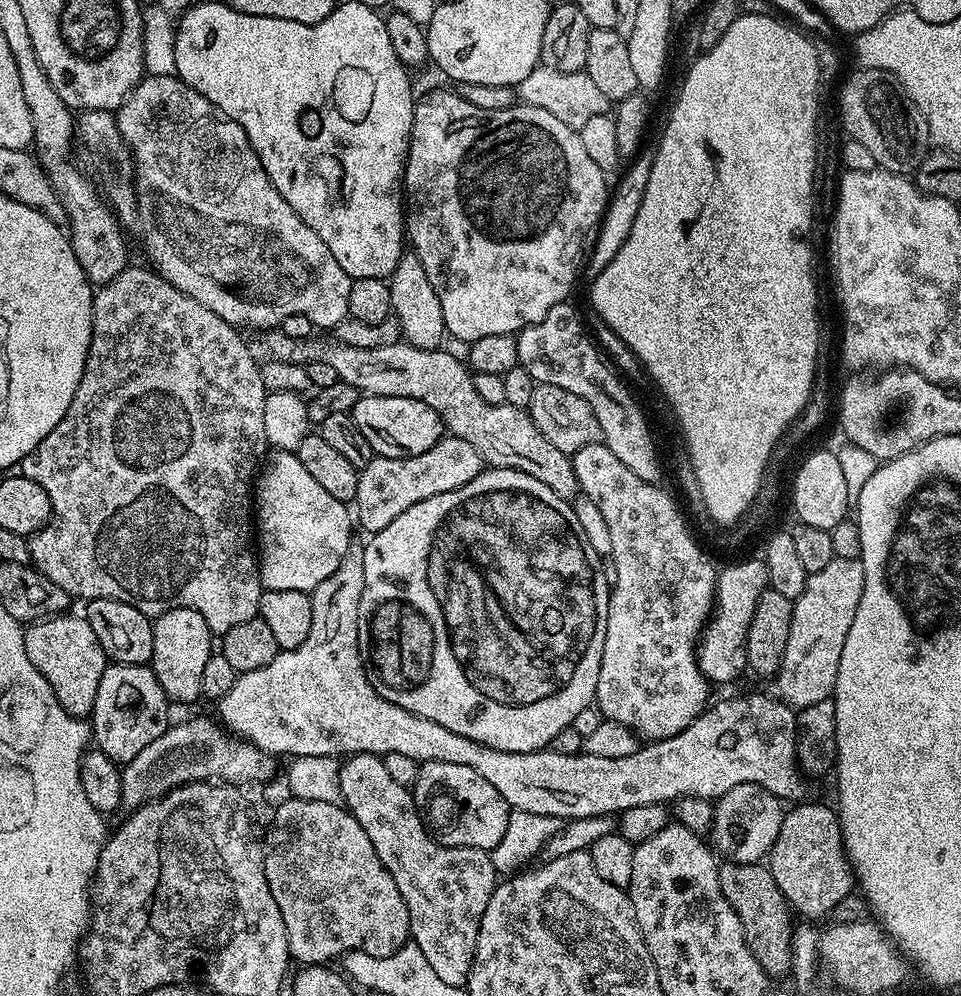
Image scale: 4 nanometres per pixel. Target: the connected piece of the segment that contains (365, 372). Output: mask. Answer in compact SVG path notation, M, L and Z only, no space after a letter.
M276 330L271 333L272 352L271 359L283 364L309 364L310 362L326 362L334 369L340 379L340 384L349 384L357 388L357 393L369 396L397 396L398 398L414 398L418 402L426 402L430 410L438 414L438 418L444 423L445 429L451 435L462 438L462 442L470 442L474 450L484 460L485 465L493 468L509 468L530 474L530 478L538 478L538 482L550 486L558 498L569 502L575 501L578 496L578 485L574 466L569 453L558 450L538 426L529 418L527 411L523 408L515 408L509 404L491 404L474 390L473 373L466 367L465 361L460 360L452 352L444 352L443 347L422 350L403 342L391 344L390 346L377 346L374 350L362 350L360 346L346 346L335 338L329 340L316 340L315 335L306 338L290 338L285 332Z

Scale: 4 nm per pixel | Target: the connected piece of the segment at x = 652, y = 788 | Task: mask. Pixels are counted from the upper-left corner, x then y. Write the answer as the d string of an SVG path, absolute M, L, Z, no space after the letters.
M353 542L346 550L342 562L338 562L338 570L334 570L334 574L330 574L326 582L322 582L310 593L312 621L310 634L306 642L302 642L302 646L285 648L276 655L274 662L264 668L237 675L234 686L230 686L230 694L226 694L218 702L218 720L227 731L239 736L241 740L250 741L264 752L271 752L277 758L347 758L357 752L370 752L381 758L386 754L406 754L406 758L414 758L417 762L429 760L454 762L454 766L470 766L470 770L482 774L482 778L486 778L486 782L490 782L490 786L494 786L494 790L502 794L509 809L557 816L563 822L591 816L612 816L634 806L667 805L681 800L683 796L715 801L726 794L726 790L734 790L734 786L743 784L762 786L781 802L800 802L805 799L806 777L796 760L796 712L783 700L777 700L771 695L736 696L733 700L720 700L717 704L715 701L704 709L701 716L694 718L694 722L690 722L686 730L665 740L645 743L637 747L634 754L626 754L626 758L598 758L587 754L571 756L551 750L494 750L470 738L462 738L460 734L454 734L444 726L438 726L436 722L410 714L410 710L402 710L402 706L394 706L394 702L386 702L386 698L382 698L374 690L374 686L370 686L358 646L358 606L362 602L364 589L364 549L363 543Z

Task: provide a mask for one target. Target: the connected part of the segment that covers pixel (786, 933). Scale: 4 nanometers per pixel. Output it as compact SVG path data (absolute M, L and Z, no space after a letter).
M763 863L720 864L720 885L722 894L726 894L726 902L734 906L734 914L738 914L738 922L742 922L746 934L746 946L750 946L750 954L758 958L769 978L788 976L792 971L792 934L794 931L793 917L784 895L772 877L772 871Z

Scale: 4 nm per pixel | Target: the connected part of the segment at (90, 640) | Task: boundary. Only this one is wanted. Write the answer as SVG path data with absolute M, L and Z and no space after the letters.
M53 614L27 625L24 628L24 645L26 658L30 658L30 662L34 662L34 670L50 682L54 698L58 698L70 715L84 718L91 713L94 698L98 698L98 682L102 682L102 674L110 661L88 619L82 614L72 615Z

